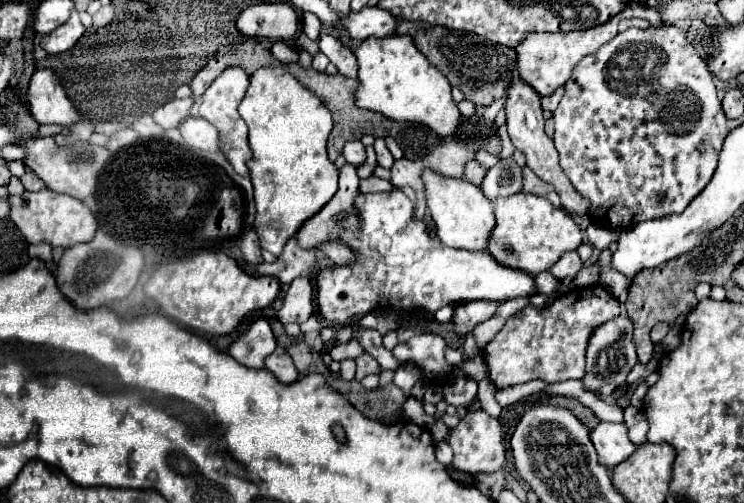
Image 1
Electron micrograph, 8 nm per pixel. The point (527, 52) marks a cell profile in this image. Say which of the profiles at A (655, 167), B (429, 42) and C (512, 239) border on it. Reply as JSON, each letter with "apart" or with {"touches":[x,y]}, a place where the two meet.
{"A":{"touches":[578,64]},"B":{"touches":[516,58]},"C":"apart"}

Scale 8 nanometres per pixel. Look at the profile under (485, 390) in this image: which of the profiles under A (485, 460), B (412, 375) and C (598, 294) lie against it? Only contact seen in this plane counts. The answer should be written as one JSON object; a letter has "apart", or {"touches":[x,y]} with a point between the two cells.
{"A":{"touches":[488,414]},"B":"apart","C":{"touches":[492,382]}}

